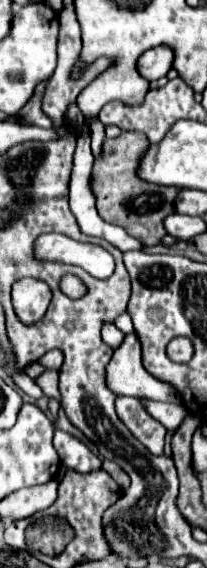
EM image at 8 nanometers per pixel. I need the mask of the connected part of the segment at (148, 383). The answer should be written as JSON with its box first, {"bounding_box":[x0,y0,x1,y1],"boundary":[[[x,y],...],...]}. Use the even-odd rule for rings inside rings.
{"bounding_box":[105,332,181,404],"boundary":[[[135,332],[125,336],[123,344],[113,352],[105,368],[105,376],[107,376],[107,388],[111,388],[115,396],[135,396],[135,398],[181,404],[171,384],[157,380],[143,368],[141,346]]]}

